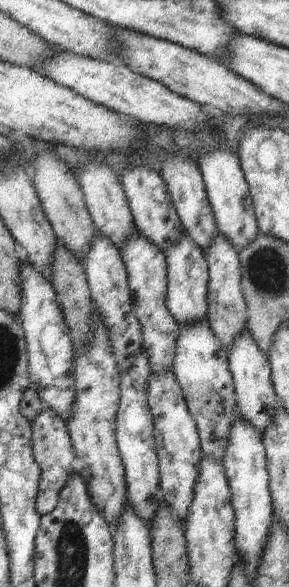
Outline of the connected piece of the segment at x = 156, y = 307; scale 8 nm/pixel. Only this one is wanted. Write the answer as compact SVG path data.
M137 230L128 236L118 251L127 275L131 295L131 306L142 330L140 350L144 353L151 374L169 373L175 354L179 325L173 320L165 306L166 260L165 255Z

